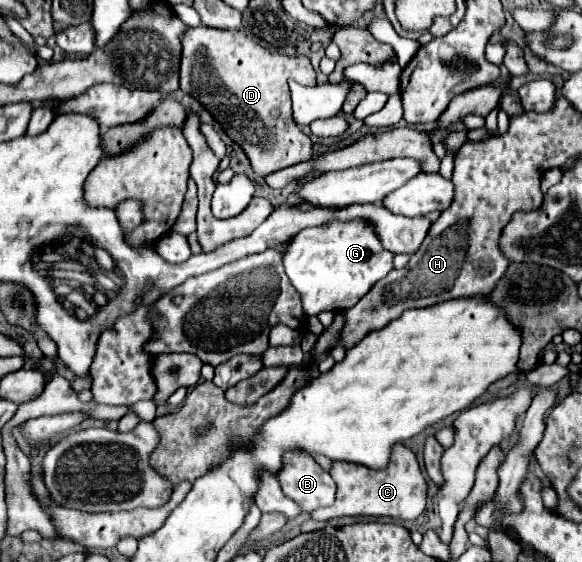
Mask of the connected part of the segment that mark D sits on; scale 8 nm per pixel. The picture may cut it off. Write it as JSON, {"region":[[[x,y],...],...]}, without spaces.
{"region":[[[204,25],[192,27],[182,37],[182,65],[180,65],[180,89],[188,95],[194,95],[204,109],[220,123],[224,133],[238,143],[250,165],[258,177],[266,177],[278,169],[302,163],[312,159],[312,141],[304,135],[294,117],[292,117],[292,103],[290,103],[290,81],[302,85],[316,85],[316,71],[310,65],[310,59],[304,55],[288,57],[288,55],[274,55],[262,45],[254,43],[242,31],[218,31]]]}

